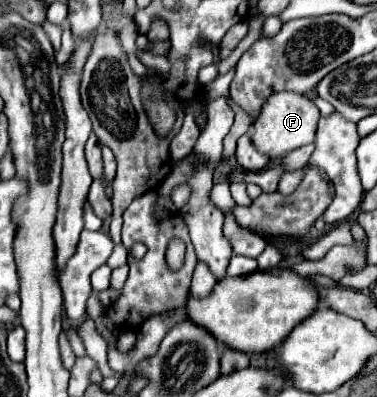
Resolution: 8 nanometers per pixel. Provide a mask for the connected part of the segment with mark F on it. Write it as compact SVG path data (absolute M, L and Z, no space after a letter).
M287 91L271 95L271 99L265 101L259 117L255 119L255 123L251 127L251 143L255 145L257 151L269 155L269 159L273 159L273 161L281 159L287 153L313 143L319 117L321 117L321 113L319 113L317 105L303 95L287 93Z

